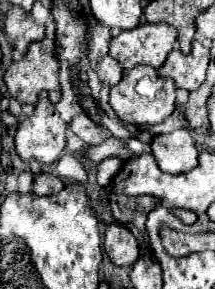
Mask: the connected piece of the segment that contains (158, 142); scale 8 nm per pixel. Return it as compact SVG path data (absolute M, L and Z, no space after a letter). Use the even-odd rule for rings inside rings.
M184 130L154 136L150 148L152 148L152 156L156 158L156 164L160 166L160 170L168 174L188 172L198 162L196 144L190 132L184 132Z

